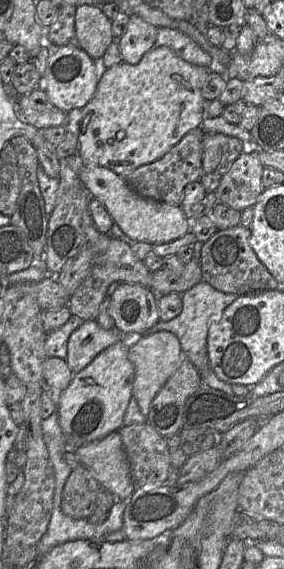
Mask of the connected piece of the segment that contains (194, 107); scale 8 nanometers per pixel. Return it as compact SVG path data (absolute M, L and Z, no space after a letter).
M160 46L160 47L153 47L151 50L149 50L148 52L146 52L143 57L141 58L141 60L134 65L130 65L127 63L119 63L115 66L109 67L107 69L105 69L105 71L103 72L101 78L97 81L97 90L93 96L93 98L81 109L73 109L68 113L68 120L67 123L65 124L65 127L67 129L67 131L71 131L72 134L77 136L78 139L78 153L82 159L82 162L84 164L84 166L97 166L97 167L104 167L107 169L112 170L114 173L118 174L121 177L125 177L126 175L128 175L129 173L131 173L132 171L134 171L135 169L137 169L138 167L142 166L142 165L146 165L149 163L152 163L158 159L160 159L161 157L163 157L167 152L170 151L170 149L175 146L187 133L189 133L191 130L200 128L203 119L205 118L204 116L204 102L206 101L203 96L202 96L202 88L204 83L206 82L206 79L208 78L208 76L210 75L210 73L213 70L219 70L218 68L215 69L210 69L204 66L198 66L198 65L193 65L190 64L186 61L184 61L182 58L180 58L173 50L171 50L170 48L166 47L166 46Z

